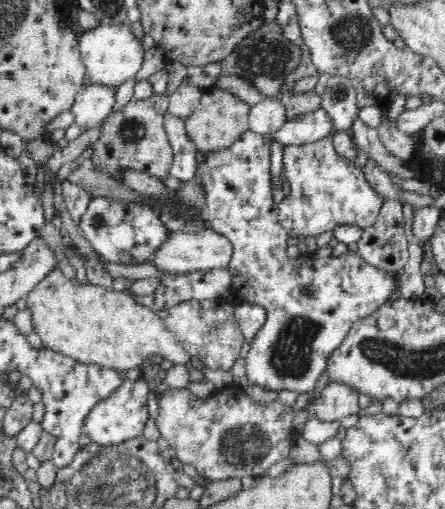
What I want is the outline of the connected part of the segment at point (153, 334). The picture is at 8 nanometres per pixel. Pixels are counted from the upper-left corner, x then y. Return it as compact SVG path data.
M58 267L50 269L50 273L36 284L23 305L32 311L34 331L44 345L82 363L96 363L127 372L154 360L166 359L185 366L192 361L190 352L174 340L156 310L138 304L124 291L69 280Z

